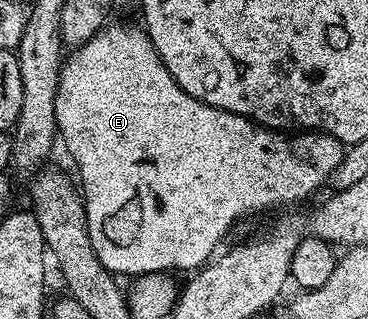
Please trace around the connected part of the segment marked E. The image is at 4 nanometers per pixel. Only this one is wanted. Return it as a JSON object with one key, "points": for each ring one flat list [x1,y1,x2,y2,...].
{"points":[[107,24,98,33,93,34,87,42,71,49,65,55,62,71,58,73,58,91,56,92,56,124,60,142,66,145,68,153,74,157,78,165,77,177,80,179,80,193,86,203,86,219,88,220,88,236,92,240,92,248,96,256,100,256,100,264,108,268,115,276,130,274,161,274,174,270,197,271,207,265,215,257,222,237,241,220,245,214,258,214,261,210,270,210,273,206,286,206,289,202,302,202,309,194,314,194,322,185,331,181,344,153,343,143,337,142,330,134,321,132,302,132,291,136,286,132,271,130,255,124,251,119,210,106,206,102,196,100,164,68,164,60,156,52,152,40,145,29,138,26,113,26]]}

